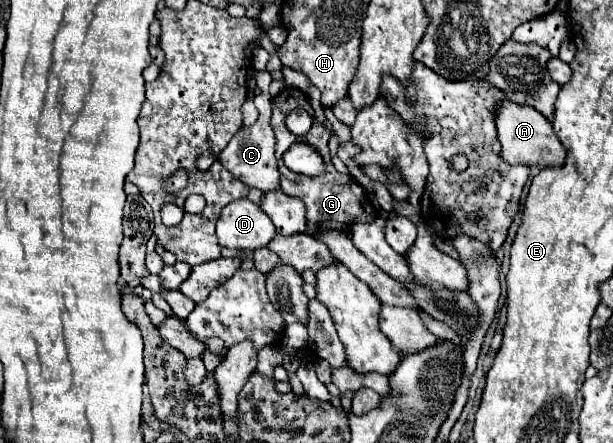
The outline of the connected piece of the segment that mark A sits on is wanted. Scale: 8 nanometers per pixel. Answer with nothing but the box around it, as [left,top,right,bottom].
[495,100,565,166]

